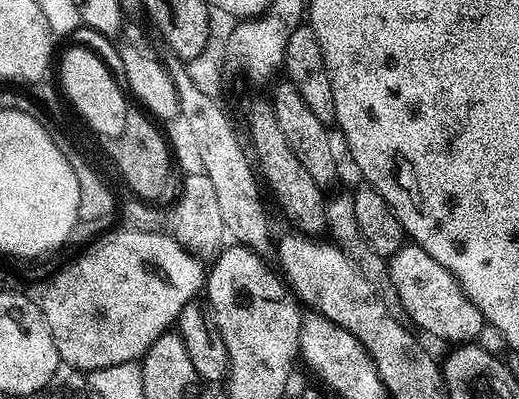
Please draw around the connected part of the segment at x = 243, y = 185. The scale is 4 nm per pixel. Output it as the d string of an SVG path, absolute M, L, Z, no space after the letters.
M174 57L166 63L166 72L176 85L181 118L183 120L186 118L186 127L190 130L195 145L198 146L198 159L202 162L201 174L206 175L208 181L212 181L214 186L227 236L235 244L251 247L259 253L266 253L266 250L269 247L271 250L272 247L270 221L266 217L266 211L259 196L259 178L256 176L255 164L244 143L242 148L242 143L234 132L234 123L226 116L225 109L218 104L219 100L196 89L196 85L189 79L186 66L185 62Z

